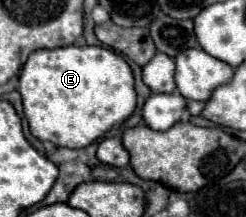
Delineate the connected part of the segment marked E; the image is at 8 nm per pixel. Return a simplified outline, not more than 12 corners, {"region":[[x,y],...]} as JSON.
{"region":[[109,47],[29,55],[29,131],[87,147],[137,105],[127,61]]}

